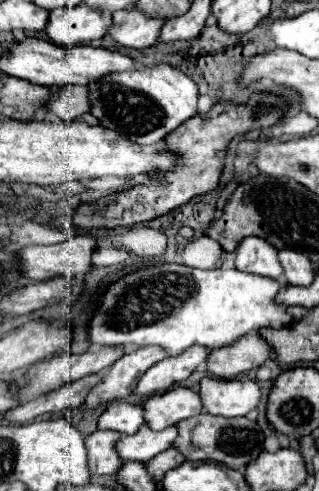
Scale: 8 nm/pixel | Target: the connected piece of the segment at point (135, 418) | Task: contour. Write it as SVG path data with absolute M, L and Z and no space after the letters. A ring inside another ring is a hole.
M112 402L98 418L98 428L116 430L120 434L134 434L142 424L142 406L128 402Z

